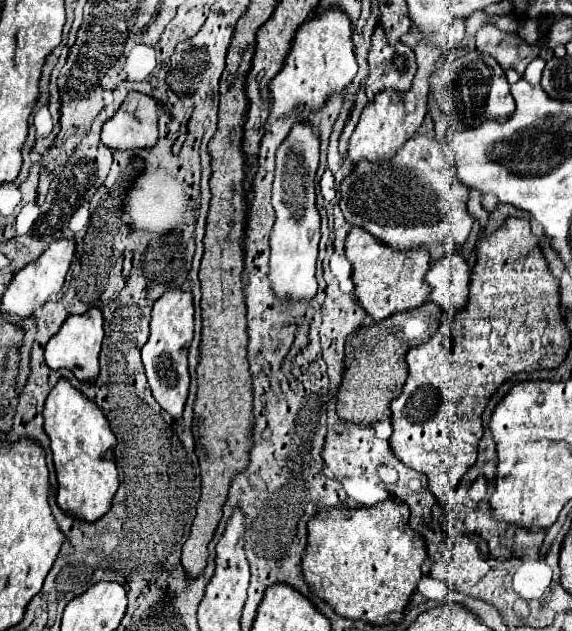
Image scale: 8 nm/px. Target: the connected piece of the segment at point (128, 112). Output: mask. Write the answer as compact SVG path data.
M130 91L120 109L100 131L106 147L118 151L150 149L158 139L158 103L138 91Z

